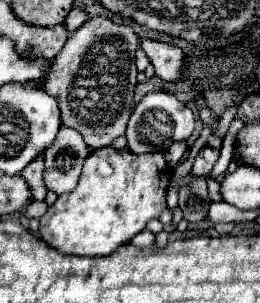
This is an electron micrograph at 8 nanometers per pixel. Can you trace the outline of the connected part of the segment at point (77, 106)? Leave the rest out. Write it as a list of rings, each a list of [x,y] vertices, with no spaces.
[[[93,18],[69,36],[63,50],[55,58],[45,90],[53,98],[57,98],[61,124],[79,130],[83,134],[83,140],[91,148],[103,148],[111,144],[113,138],[125,134],[125,126],[133,108],[133,90],[137,86],[137,66],[135,66],[137,46],[139,46],[139,38],[131,28],[119,26],[109,18]]]

